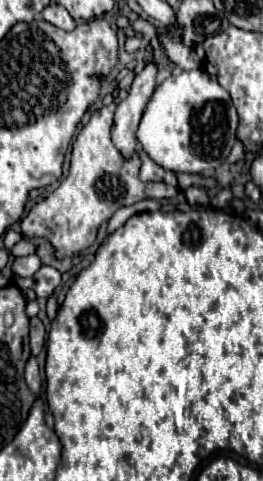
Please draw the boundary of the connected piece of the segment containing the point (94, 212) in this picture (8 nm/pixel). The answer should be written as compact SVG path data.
M120 91L110 105L98 109L90 121L80 129L72 143L72 165L68 177L60 187L48 195L42 203L34 205L28 217L20 223L22 233L28 237L44 237L56 249L56 255L70 257L88 249L96 241L98 227L108 221L120 207L132 205L140 199L172 199L178 197L178 189L172 189L166 183L144 183L140 181L140 159L124 161L122 155L114 149L111 128L116 105L126 97L126 91Z

